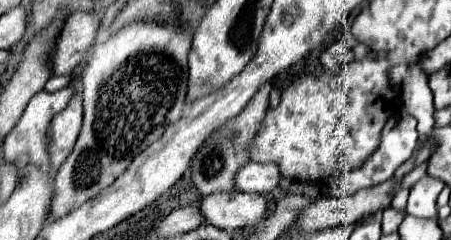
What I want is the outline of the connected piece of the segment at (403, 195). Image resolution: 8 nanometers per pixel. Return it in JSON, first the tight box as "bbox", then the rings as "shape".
{"bbox":[391,179,411,209],"shape":[[[405,179],[405,183],[403,183],[401,189],[399,189],[399,193],[397,193],[395,199],[391,201],[391,207],[395,207],[395,209],[403,209],[403,207],[405,207],[407,195],[409,195],[409,185],[411,185],[411,179]]]}

